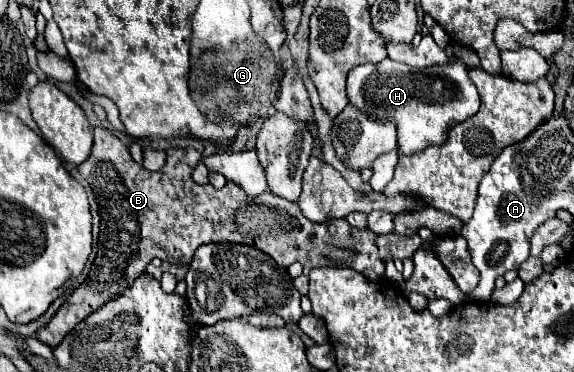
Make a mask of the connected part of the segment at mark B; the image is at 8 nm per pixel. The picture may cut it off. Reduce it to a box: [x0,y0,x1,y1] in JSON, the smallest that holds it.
[37,127,423,347]

